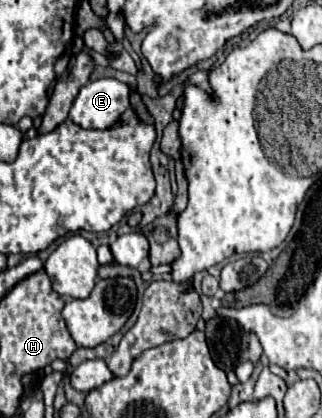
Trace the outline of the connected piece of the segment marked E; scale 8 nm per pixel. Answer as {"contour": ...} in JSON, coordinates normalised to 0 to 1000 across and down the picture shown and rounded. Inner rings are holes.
{"contour":[[[307,187],[270,196],[214,268],[214,282],[252,306],[326,311],[345,306],[401,249],[401,206],[357,187]]]}

